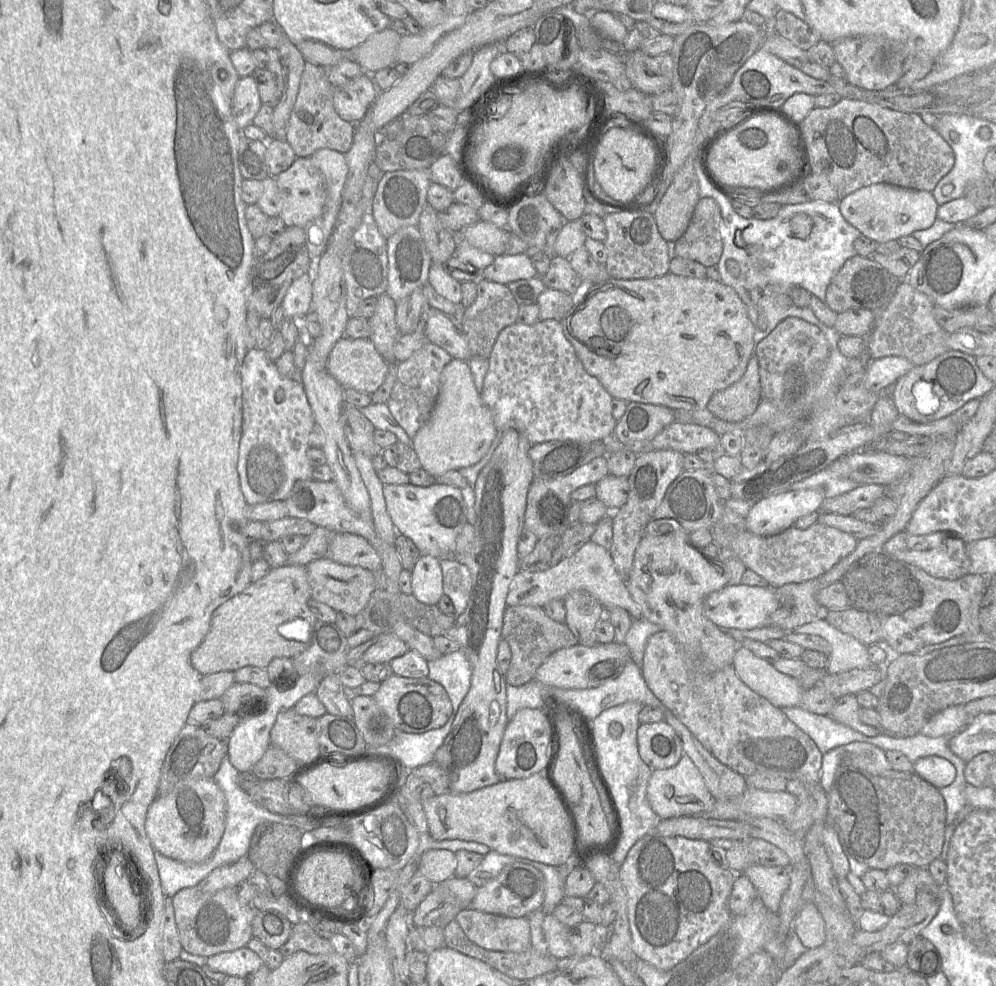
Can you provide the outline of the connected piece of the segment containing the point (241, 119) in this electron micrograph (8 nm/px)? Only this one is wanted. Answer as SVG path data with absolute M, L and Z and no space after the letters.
M252 75L240 78L236 83L231 102L231 113L236 126L242 131L252 123L262 102L257 83Z

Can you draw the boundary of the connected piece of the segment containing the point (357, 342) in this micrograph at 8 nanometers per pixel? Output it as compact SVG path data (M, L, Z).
M344 336L328 357L327 371L344 388L372 395L384 382L388 365L370 339Z

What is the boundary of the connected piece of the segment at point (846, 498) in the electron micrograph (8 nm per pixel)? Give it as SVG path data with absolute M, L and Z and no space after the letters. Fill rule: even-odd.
M881 484L859 485L852 491L825 499L820 510L825 513L852 515L855 511L870 508L873 503L886 493L886 486Z

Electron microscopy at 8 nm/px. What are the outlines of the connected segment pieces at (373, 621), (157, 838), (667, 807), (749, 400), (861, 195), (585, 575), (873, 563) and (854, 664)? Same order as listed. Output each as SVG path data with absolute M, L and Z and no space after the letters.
M376 588L366 607L355 616L355 628L352 634L347 637L347 643L352 649L373 637L390 632L397 622L405 622L430 637L442 636L452 628L455 620L454 615L443 614L437 605L426 605L419 602L412 594L402 592L391 594L385 589Z
M213 778L179 782L165 796L157 796L150 804L145 831L152 848L173 860L200 863L212 855L223 831L226 799Z
M686 754L675 766L652 771L647 784L647 799L659 819L701 815L710 811L715 802L698 769Z
M753 354L742 378L728 388L715 393L707 409L726 422L740 422L750 417L761 402L759 364Z
M888 183L872 184L860 188L838 202L844 219L858 229L861 234L874 242L886 243L897 241L901 237L912 235L915 231L925 230L933 225L937 219L938 205L932 192L906 189Z
M592 540L583 545L568 558L563 558L557 565L540 572L518 571L513 577L506 597L507 606L539 606L543 607L554 599L564 599L570 592L585 590L592 594L605 610L623 608L632 617L638 619L641 609L631 597L626 582L618 573L609 550Z
M872 552L857 560L841 579L852 607L877 616L902 615L920 605L923 591L904 562L883 552Z
M823 617L797 627L789 633L818 635L828 641L831 653L826 671L830 674L877 666L868 657L868 646L830 625Z

